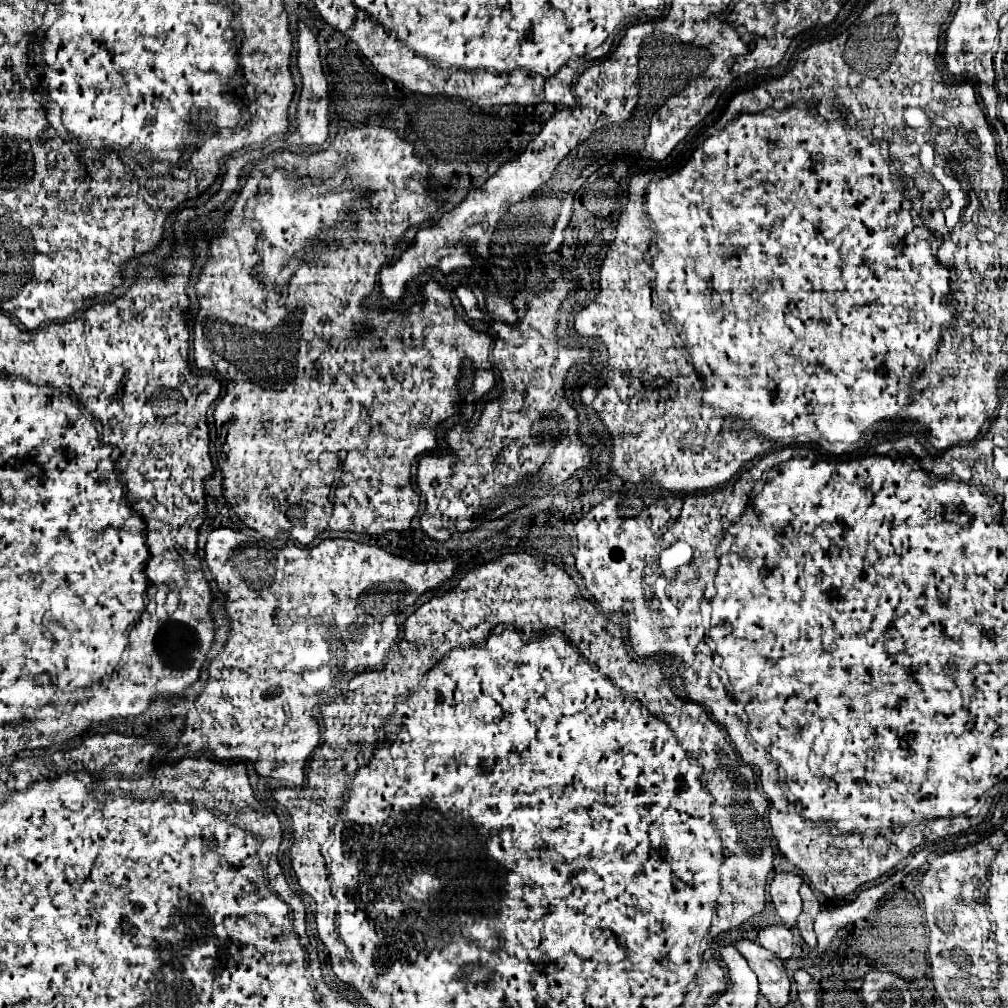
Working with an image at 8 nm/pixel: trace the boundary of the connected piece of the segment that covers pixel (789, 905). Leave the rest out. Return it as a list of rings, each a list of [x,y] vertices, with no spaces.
[[[779,872],[773,876],[773,880],[769,884],[773,906],[775,906],[777,914],[781,916],[783,924],[789,928],[795,926],[795,920],[801,912],[801,898],[799,898],[801,882],[803,882],[803,878],[799,874]]]

